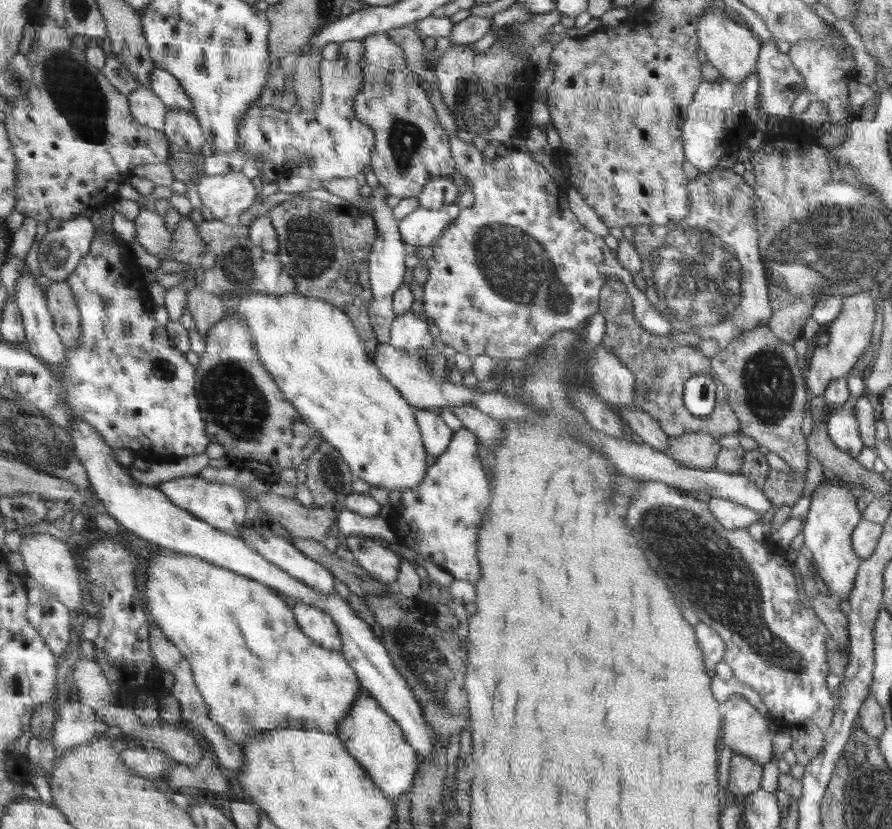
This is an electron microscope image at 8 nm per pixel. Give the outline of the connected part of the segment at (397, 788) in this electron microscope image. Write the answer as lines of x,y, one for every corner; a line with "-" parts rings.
362,685
354,703
348,716
338,724
336,735
348,746
349,753
369,771
370,777
386,797
397,800
398,796
413,788
414,776
418,771
416,750
406,742
402,729
392,716
378,705
376,698
372,698

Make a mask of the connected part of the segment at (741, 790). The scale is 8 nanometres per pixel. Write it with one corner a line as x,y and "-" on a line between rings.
735,753
730,762
727,790
737,802
744,803
744,798
750,793
760,790
760,780
763,776
762,763
754,761
748,755

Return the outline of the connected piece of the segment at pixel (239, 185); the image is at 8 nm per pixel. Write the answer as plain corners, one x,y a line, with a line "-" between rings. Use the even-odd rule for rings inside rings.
242,171
201,180
198,191
205,206
220,220
244,212
244,208
250,208
258,194
250,178
244,176

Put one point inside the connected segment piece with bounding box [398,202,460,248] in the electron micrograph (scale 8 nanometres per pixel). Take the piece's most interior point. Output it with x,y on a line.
422,227

